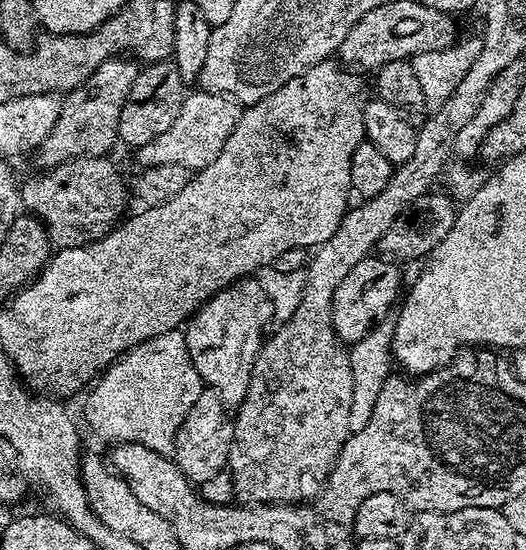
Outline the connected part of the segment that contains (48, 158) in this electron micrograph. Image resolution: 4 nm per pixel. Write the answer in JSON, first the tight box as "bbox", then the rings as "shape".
{"bbox":[37,56,140,168],"shape":[[[112,56],[89,80],[85,80],[75,90],[67,91],[59,103],[57,124],[45,136],[39,145],[37,157],[40,167],[50,168],[69,162],[72,158],[102,158],[110,155],[111,149],[119,142],[119,121],[121,108],[125,108],[125,100],[129,96],[129,88],[133,88],[133,80],[137,80],[140,63],[127,56]]]}

